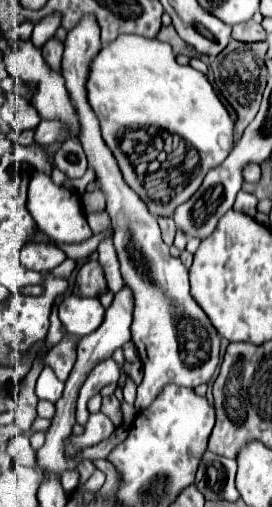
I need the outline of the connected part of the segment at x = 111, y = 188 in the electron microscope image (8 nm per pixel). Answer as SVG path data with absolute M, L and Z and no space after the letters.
M84 16L80 24L68 32L64 42L64 58L62 58L62 76L66 80L66 90L72 98L80 120L80 144L88 156L88 164L96 170L96 178L106 196L106 210L112 218L114 230L114 248L120 260L120 270L124 282L134 292L134 322L132 322L132 342L138 348L140 360L146 366L146 376L138 386L136 410L148 408L164 386L176 384L186 388L196 388L206 384L220 356L220 336L212 328L208 316L204 316L202 308L190 296L188 270L178 258L170 256L170 248L162 242L160 228L156 218L148 212L144 200L124 182L122 170L112 156L112 150L104 144L100 120L92 112L88 104L86 82L90 76L90 64L94 56L100 52L100 28L92 16Z

